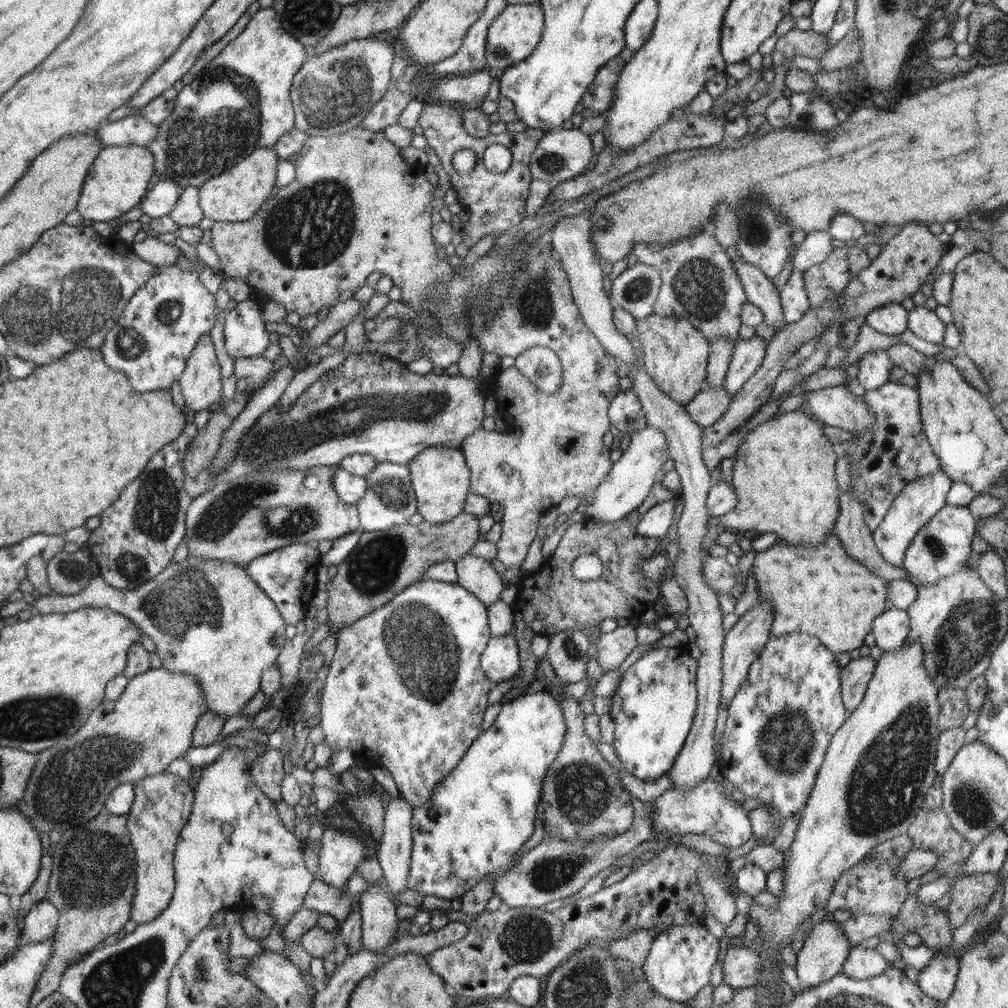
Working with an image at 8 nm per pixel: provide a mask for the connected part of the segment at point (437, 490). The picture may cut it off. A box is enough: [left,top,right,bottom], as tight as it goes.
[408,446,471,524]

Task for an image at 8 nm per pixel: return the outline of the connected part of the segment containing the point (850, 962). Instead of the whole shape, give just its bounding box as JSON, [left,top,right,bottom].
[842,947,890,980]

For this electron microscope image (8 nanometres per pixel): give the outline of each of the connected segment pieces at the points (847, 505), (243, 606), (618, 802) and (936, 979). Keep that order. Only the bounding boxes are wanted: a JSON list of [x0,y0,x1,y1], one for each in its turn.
[[833,491,908,583],[33,555,285,719],[542,735,634,840],[918,952,959,1003]]

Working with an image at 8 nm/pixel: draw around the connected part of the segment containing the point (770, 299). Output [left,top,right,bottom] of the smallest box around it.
[731,261,784,326]

